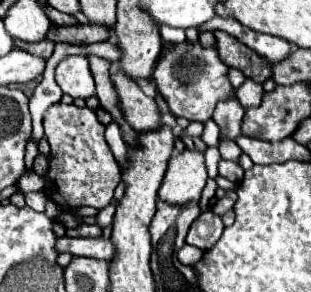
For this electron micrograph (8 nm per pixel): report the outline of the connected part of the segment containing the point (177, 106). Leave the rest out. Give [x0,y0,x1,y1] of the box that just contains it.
[152,42,234,122]

